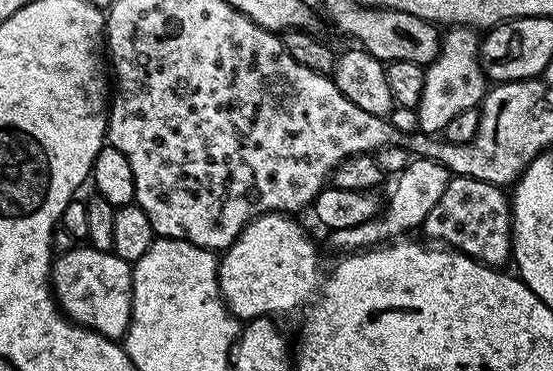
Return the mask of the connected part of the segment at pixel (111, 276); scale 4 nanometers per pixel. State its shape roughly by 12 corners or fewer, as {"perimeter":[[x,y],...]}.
{"perimeter":[[76,247],[51,266],[58,308],[119,339],[132,262]]}

